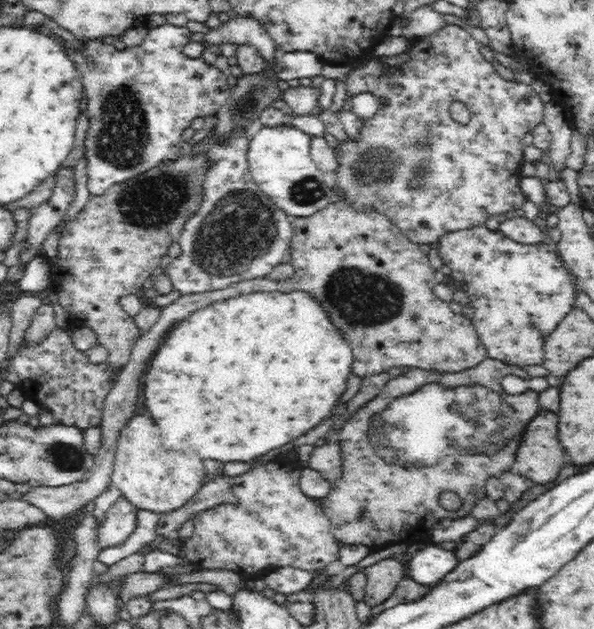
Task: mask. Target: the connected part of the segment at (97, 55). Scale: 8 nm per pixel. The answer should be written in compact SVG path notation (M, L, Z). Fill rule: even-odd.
M166 23L148 29L145 40L139 45L122 50L99 39L86 40L82 51L73 51L63 43L82 74L84 94L88 101L86 109L90 115L90 129L83 153L86 156L87 189L90 194L103 194L113 185L128 181L158 165L168 165L182 159L185 155L182 147L187 143L182 139L184 129L188 129L198 117L215 116L218 109L230 99L233 87L228 83L228 76L205 63L202 57L192 58L182 52L191 34L184 27Z

